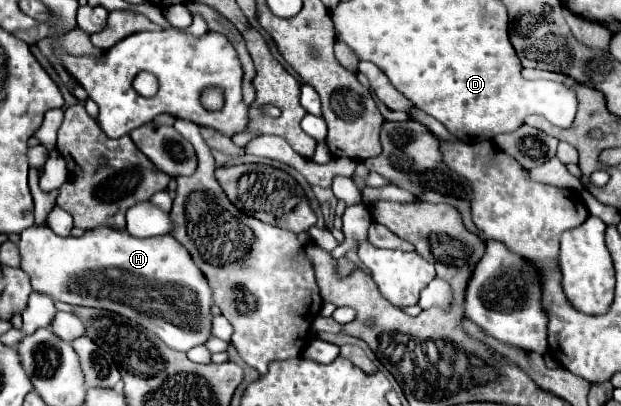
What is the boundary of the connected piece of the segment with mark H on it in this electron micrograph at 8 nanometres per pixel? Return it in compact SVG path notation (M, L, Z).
M33 225L21 233L19 249L21 269L31 277L33 289L51 295L55 301L115 311L153 331L177 351L189 351L195 345L203 345L211 337L211 287L193 263L189 251L173 235L137 239L125 229L95 227L85 231L81 237L59 237L47 225Z

